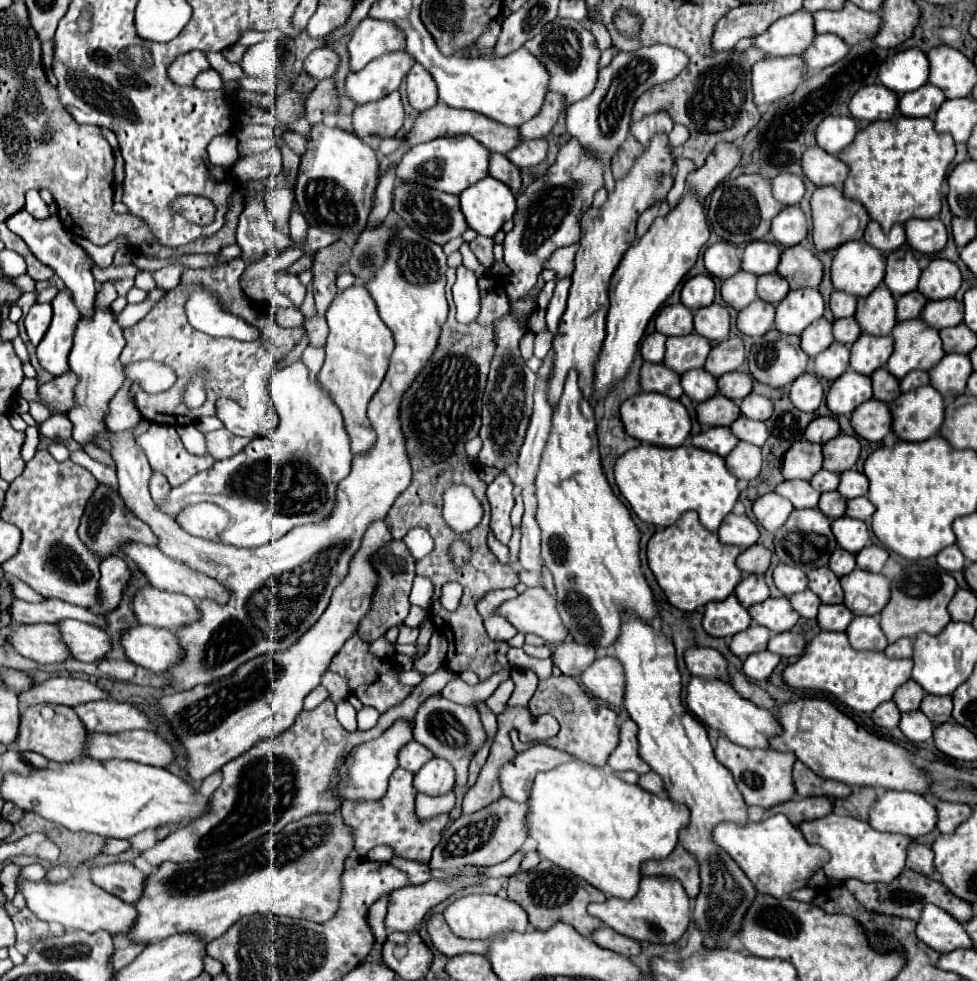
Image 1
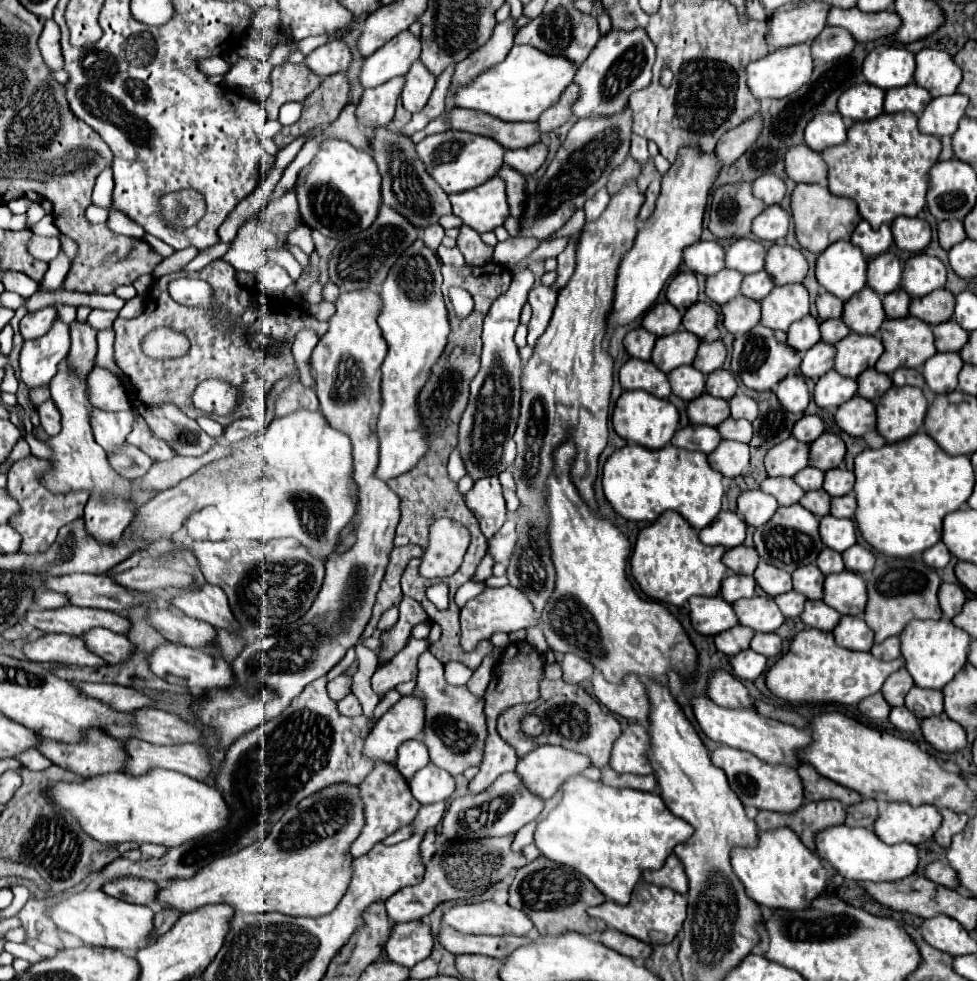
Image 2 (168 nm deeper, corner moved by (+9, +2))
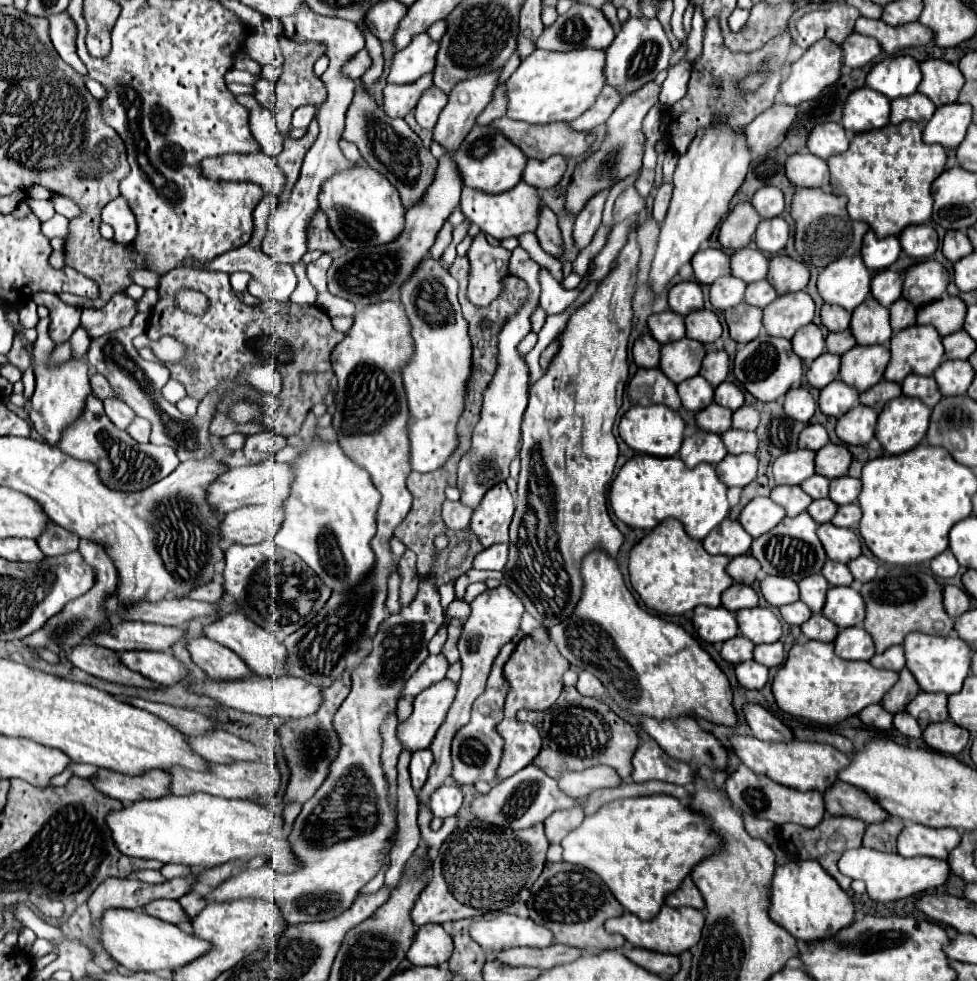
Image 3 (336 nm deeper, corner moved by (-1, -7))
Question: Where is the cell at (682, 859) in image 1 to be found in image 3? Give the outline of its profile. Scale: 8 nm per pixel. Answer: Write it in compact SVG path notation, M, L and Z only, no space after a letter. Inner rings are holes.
M686 877L682 881L682 885L666 897L666 903L672 905L672 907L688 905L688 907L694 907L694 909L704 909L704 899L702 899L700 891L696 889L696 885L692 883L690 877Z

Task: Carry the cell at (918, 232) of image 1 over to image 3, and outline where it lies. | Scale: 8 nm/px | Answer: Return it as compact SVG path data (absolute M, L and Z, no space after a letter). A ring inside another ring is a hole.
M912 225L900 233L900 245L914 259L928 259L938 249L938 233L930 225Z

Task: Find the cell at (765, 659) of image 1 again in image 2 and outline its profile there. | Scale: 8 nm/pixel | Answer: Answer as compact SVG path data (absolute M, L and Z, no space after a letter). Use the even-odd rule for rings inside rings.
M742 650L740 654L730 658L732 670L738 678L742 680L756 680L764 668L766 668L766 658L762 654L756 654L754 650Z

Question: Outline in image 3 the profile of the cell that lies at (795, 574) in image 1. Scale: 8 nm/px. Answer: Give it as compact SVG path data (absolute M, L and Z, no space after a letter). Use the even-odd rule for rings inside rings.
M766 575L766 577L760 581L760 591L762 591L764 599L766 599L772 607L782 607L782 605L788 605L788 603L800 599L798 583L792 581L792 579L784 579L784 577Z

